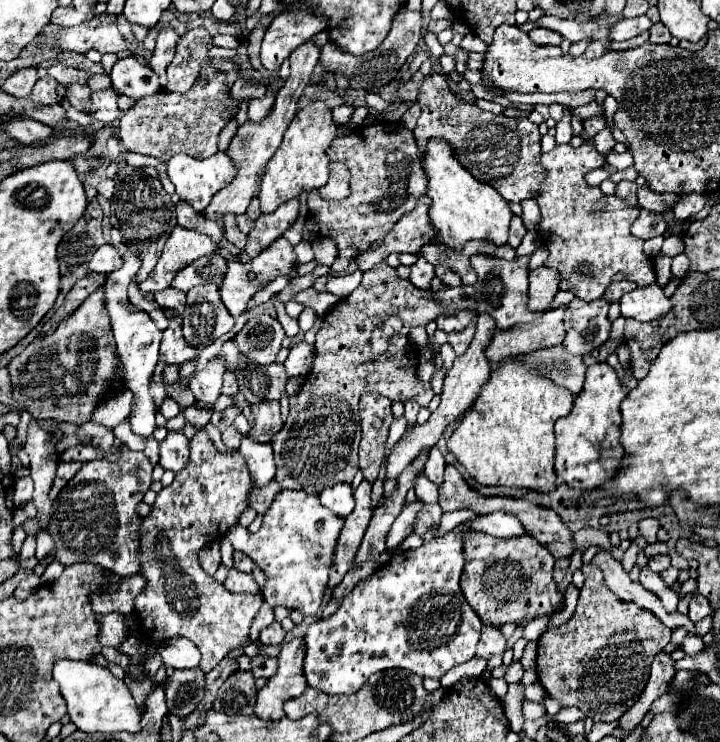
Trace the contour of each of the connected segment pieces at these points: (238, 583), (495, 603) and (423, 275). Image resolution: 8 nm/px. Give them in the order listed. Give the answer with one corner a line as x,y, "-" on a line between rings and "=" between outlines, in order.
231,569
225,583
223,583
229,591
235,591
235,593
261,593
261,587
255,583
253,575
247,575
247,573
241,573
237,569
=
485,533
465,535
465,569
461,589
483,623
527,625
531,619
563,609
563,599
553,579
555,559
545,545
531,535
497,539
=
421,257
415,265
411,265
411,277
409,277
409,281
415,287
429,291
433,277
435,277
435,269
433,269
433,265
429,261
425,261
425,257

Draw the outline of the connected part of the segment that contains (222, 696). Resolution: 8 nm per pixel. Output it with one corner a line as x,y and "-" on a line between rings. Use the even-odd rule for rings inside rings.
237,671
221,685
213,709
225,715
253,715
255,703
257,687
253,673

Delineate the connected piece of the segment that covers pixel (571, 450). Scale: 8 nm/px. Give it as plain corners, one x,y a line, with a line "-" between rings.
595,363
587,369
585,387
577,395
573,411
555,423
555,473
561,483
573,489
593,491
615,477
617,463
621,463
621,411
619,403
625,399
623,387
615,371
607,363

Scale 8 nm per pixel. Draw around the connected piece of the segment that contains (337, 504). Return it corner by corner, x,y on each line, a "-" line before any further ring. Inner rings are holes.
337,483
335,487
321,491
319,497
321,497
321,503
329,505
339,517
347,517
355,507
353,489
349,483

